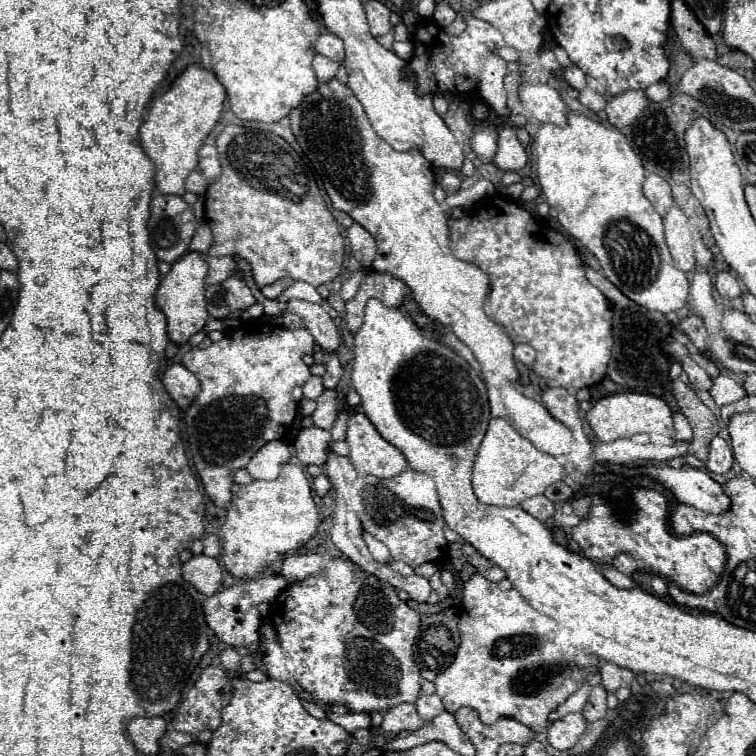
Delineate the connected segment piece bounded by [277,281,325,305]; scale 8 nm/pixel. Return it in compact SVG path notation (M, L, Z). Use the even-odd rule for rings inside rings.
M293 281L279 297L277 297L281 303L287 303L289 299L305 299L305 301L311 301L311 303L325 303L325 299L319 295L319 291L305 283L305 281Z

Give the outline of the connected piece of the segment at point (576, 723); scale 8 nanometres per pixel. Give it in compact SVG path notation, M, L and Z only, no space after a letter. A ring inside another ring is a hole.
M569 713L557 721L551 721L547 729L547 739L551 747L559 751L567 751L577 743L577 739L585 731L585 719L581 713Z

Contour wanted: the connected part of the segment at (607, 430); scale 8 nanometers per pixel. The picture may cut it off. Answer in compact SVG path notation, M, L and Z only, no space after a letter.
M637 391L613 393L613 395L607 395L607 397L601 397L587 411L587 423L595 431L597 439L603 441L603 443L623 439L623 437L633 437L637 433L661 433L661 435L667 435L667 437L675 437L673 411L669 409L669 405L655 395L637 393Z

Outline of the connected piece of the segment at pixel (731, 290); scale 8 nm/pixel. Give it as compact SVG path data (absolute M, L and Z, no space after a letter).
M721 271L715 275L715 289L721 293L721 297L733 299L741 295L741 287L739 287L739 279L731 273L731 271Z

